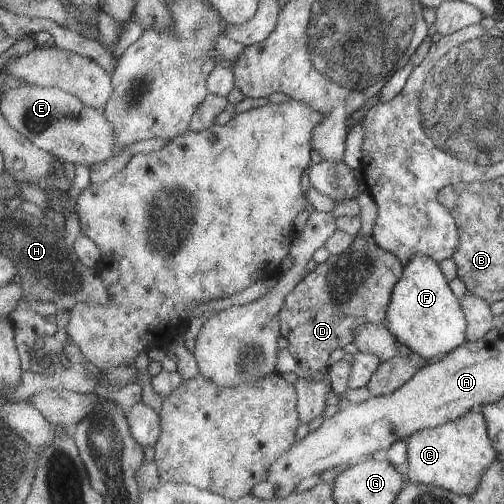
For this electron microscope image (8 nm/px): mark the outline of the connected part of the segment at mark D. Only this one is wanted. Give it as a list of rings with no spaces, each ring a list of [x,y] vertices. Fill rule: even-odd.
[[[356,235],[353,246],[345,251],[341,262],[329,258],[323,263],[318,263],[287,296],[283,310],[279,314],[279,320],[282,321],[282,336],[288,341],[287,348],[299,366],[306,370],[329,368],[329,355],[337,348],[354,342],[357,328],[363,328],[363,324],[387,324],[391,299],[394,298],[395,286],[402,279],[403,271],[402,260],[393,252],[383,250],[374,236],[367,238]]]

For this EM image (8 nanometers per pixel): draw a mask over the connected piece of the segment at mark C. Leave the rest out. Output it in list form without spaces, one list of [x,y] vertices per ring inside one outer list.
[[[480,409],[467,412],[465,416],[441,426],[418,430],[406,442],[407,479],[410,482],[444,488],[461,496],[473,496],[479,490],[487,468],[498,459],[486,416]]]

